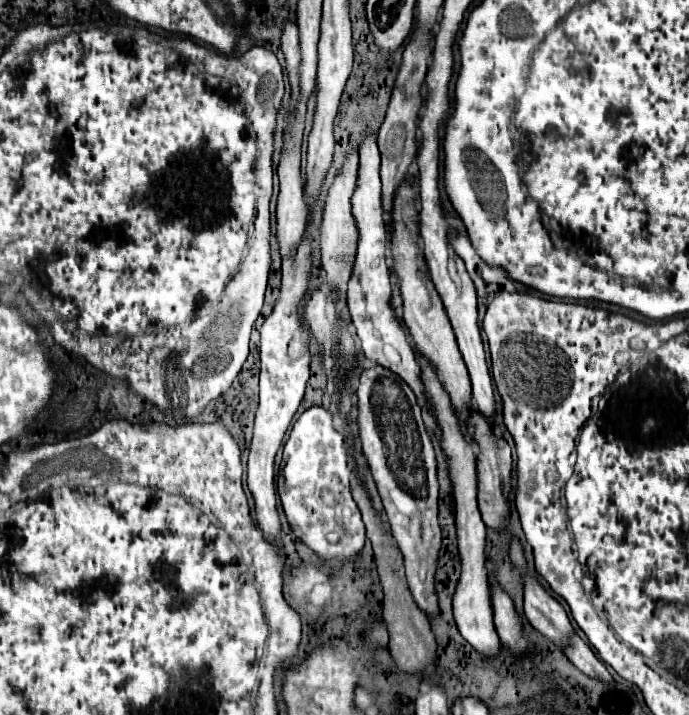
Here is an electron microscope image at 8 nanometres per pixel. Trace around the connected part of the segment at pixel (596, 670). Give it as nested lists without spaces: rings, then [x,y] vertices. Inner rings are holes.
[[[574,636],[572,646],[566,650],[566,656],[586,676],[594,680],[602,680],[602,682],[612,682],[612,676],[606,670],[604,662],[594,656],[594,652],[588,648],[588,644],[580,636]]]

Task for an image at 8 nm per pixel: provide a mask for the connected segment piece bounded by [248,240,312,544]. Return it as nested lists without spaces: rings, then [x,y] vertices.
[[[302,240],[296,248],[294,260],[282,262],[282,288],[280,298],[266,318],[260,334],[260,406],[256,410],[256,424],[254,424],[254,438],[250,444],[248,456],[248,488],[254,498],[256,522],[258,528],[270,538],[270,542],[280,544],[282,536],[282,522],[276,508],[276,488],[274,488],[274,456],[284,440],[284,434],[296,414],[306,382],[310,378],[310,352],[308,342],[310,334],[306,326],[300,322],[298,304],[302,296],[308,292],[308,276],[310,276],[310,242]]]

